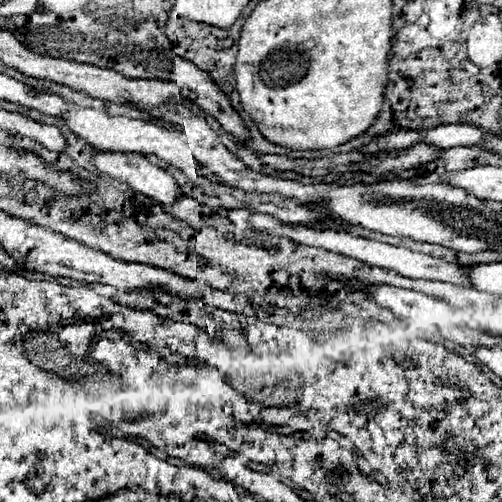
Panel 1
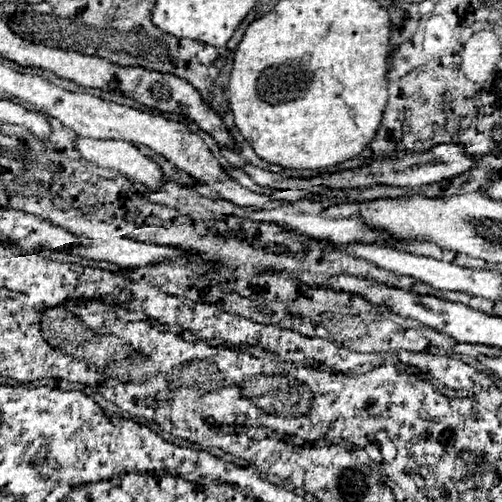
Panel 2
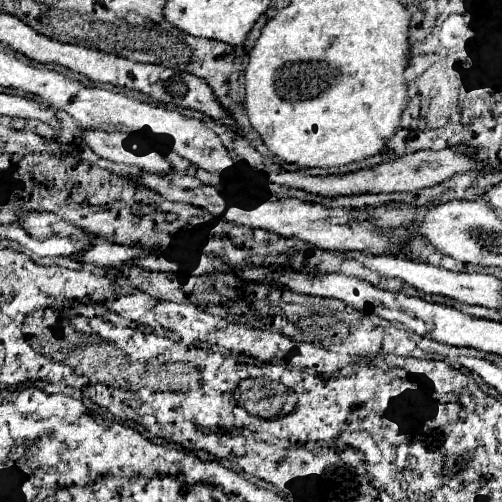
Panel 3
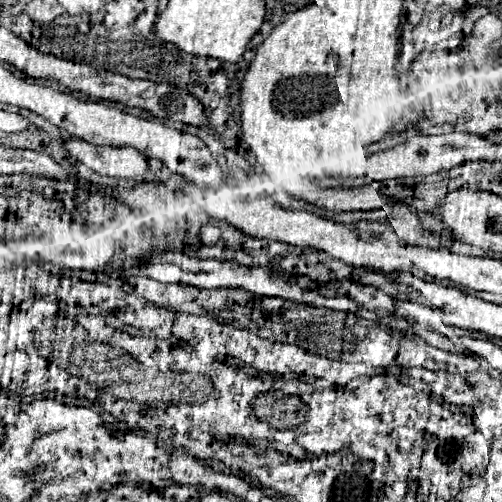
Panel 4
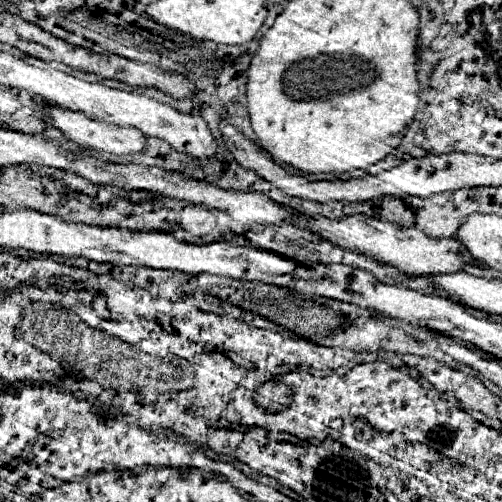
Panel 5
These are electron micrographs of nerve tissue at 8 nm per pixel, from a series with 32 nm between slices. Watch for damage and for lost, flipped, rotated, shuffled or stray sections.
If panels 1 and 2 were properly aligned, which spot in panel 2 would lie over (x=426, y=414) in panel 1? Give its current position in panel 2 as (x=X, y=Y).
(x=437, y=426)

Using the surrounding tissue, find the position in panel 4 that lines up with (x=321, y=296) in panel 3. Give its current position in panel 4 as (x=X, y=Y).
(x=334, y=308)

